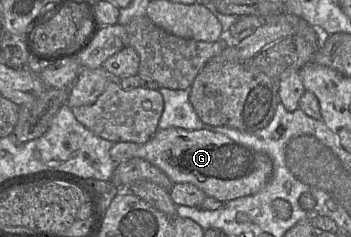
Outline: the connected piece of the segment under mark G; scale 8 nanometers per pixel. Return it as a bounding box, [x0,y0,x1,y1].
[110,130,273,203]

